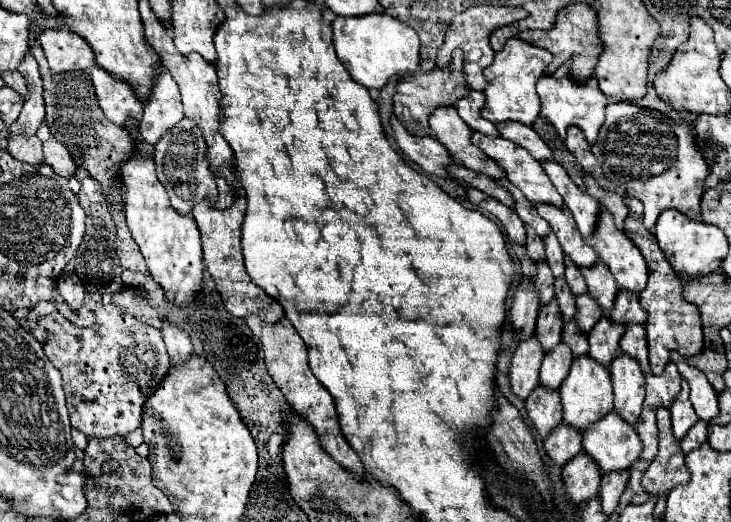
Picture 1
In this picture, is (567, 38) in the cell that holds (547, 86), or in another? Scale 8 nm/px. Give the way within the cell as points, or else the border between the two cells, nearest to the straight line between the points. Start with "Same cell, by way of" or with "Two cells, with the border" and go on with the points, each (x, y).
Two cells, with the border (545, 74), (547, 76), (553, 75), (562, 65), (568, 64), (568, 73), (574, 83), (586, 84), (588, 79), (593, 76)

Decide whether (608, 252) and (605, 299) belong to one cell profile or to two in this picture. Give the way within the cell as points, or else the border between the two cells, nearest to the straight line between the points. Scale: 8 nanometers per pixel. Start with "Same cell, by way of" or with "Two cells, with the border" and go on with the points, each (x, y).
Two cells, with the border (598, 260), (603, 261), (608, 266), (610, 273), (614, 276), (615, 282), (618, 284), (619, 290)

